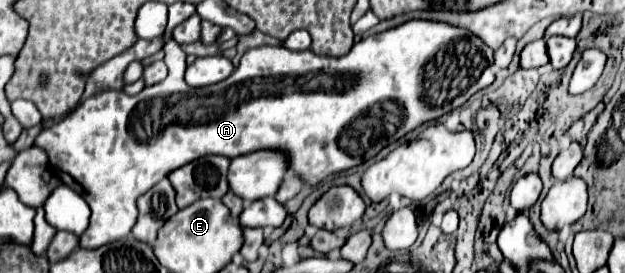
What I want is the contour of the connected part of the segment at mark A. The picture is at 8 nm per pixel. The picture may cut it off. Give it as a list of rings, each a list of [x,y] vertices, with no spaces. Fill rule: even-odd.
[[[413,19],[383,33],[369,35],[341,57],[317,55],[311,49],[287,51],[283,45],[255,47],[241,57],[239,67],[225,81],[201,89],[189,87],[183,79],[187,55],[179,43],[169,41],[163,51],[169,73],[161,83],[149,85],[137,95],[125,95],[123,91],[93,95],[63,121],[41,131],[35,139],[35,143],[47,151],[51,167],[71,175],[75,183],[83,187],[85,201],[91,203],[91,223],[81,235],[81,247],[85,249],[97,249],[127,237],[137,221],[137,197],[173,169],[203,155],[219,153],[233,159],[257,149],[281,149],[289,155],[289,167],[309,185],[317,185],[331,173],[373,159],[389,143],[461,107],[471,95],[495,81],[493,49],[467,29],[423,19]],[[157,99],[167,99],[163,109],[157,107]],[[167,113],[171,113],[173,119],[169,125]]]

